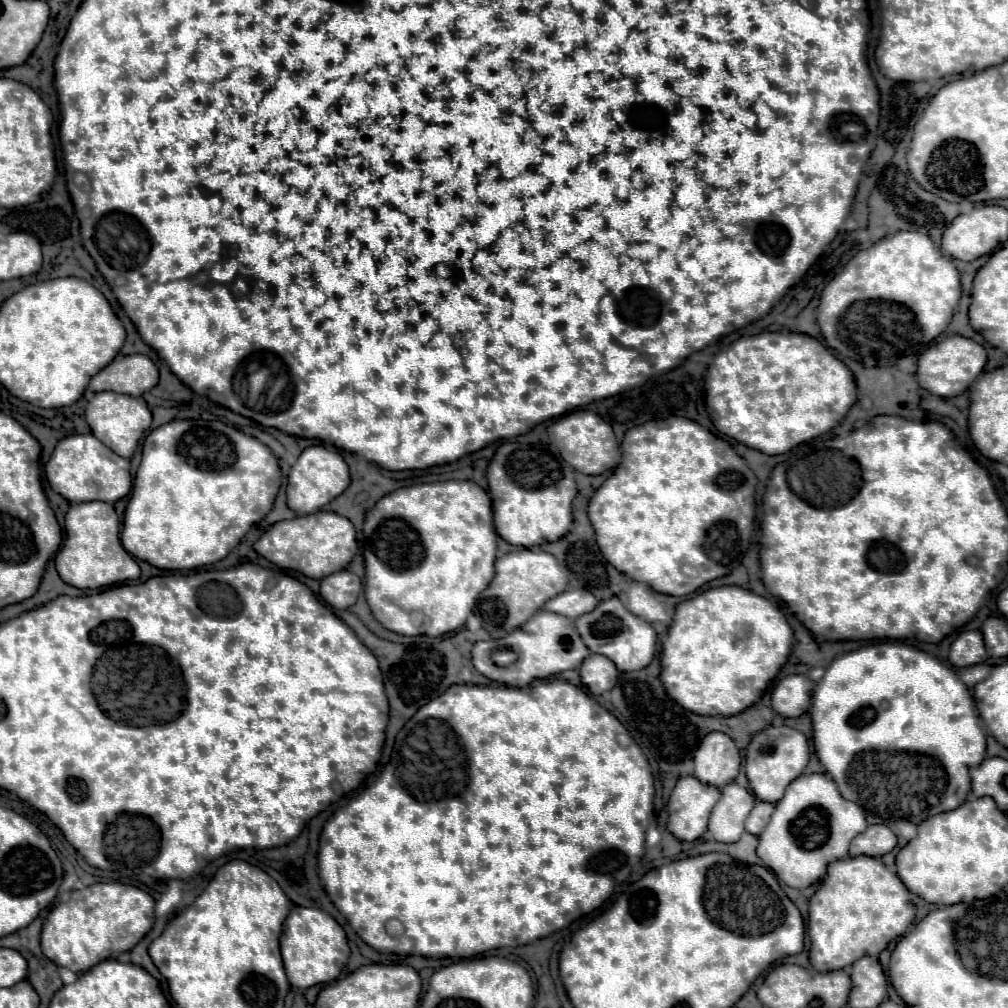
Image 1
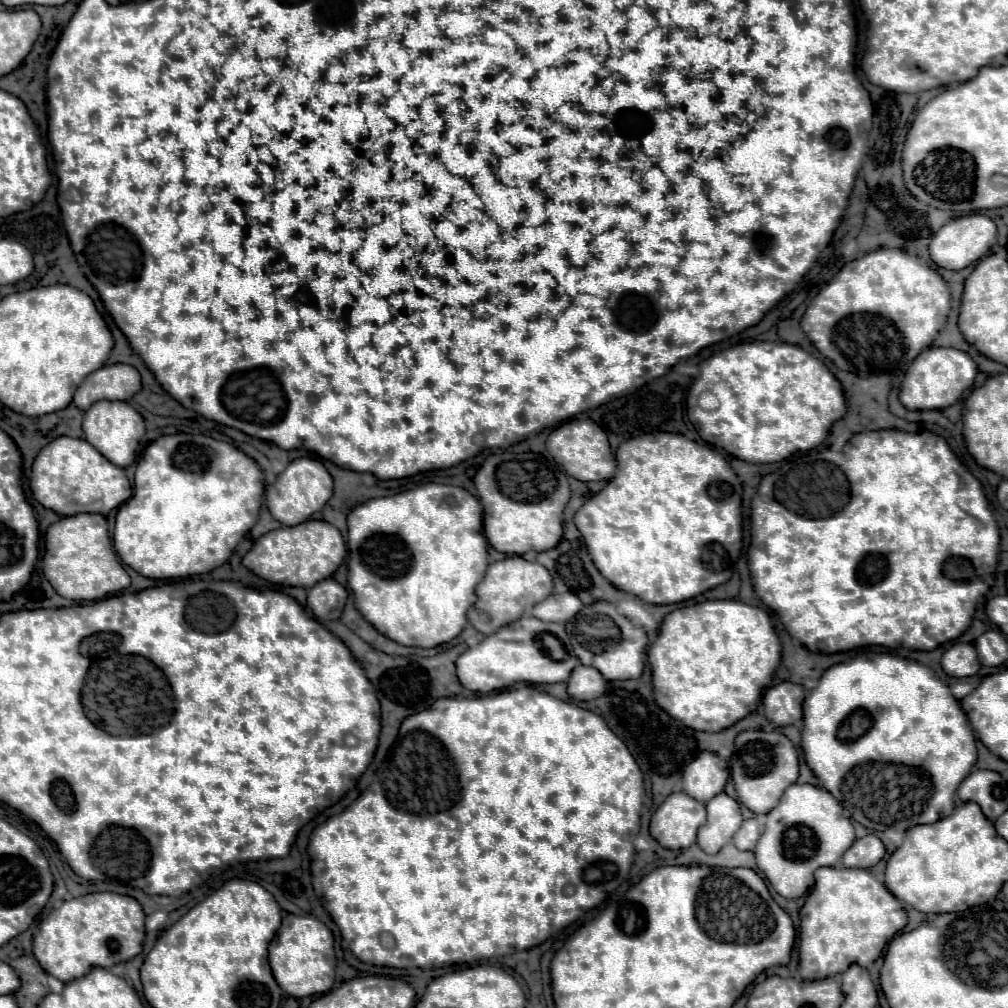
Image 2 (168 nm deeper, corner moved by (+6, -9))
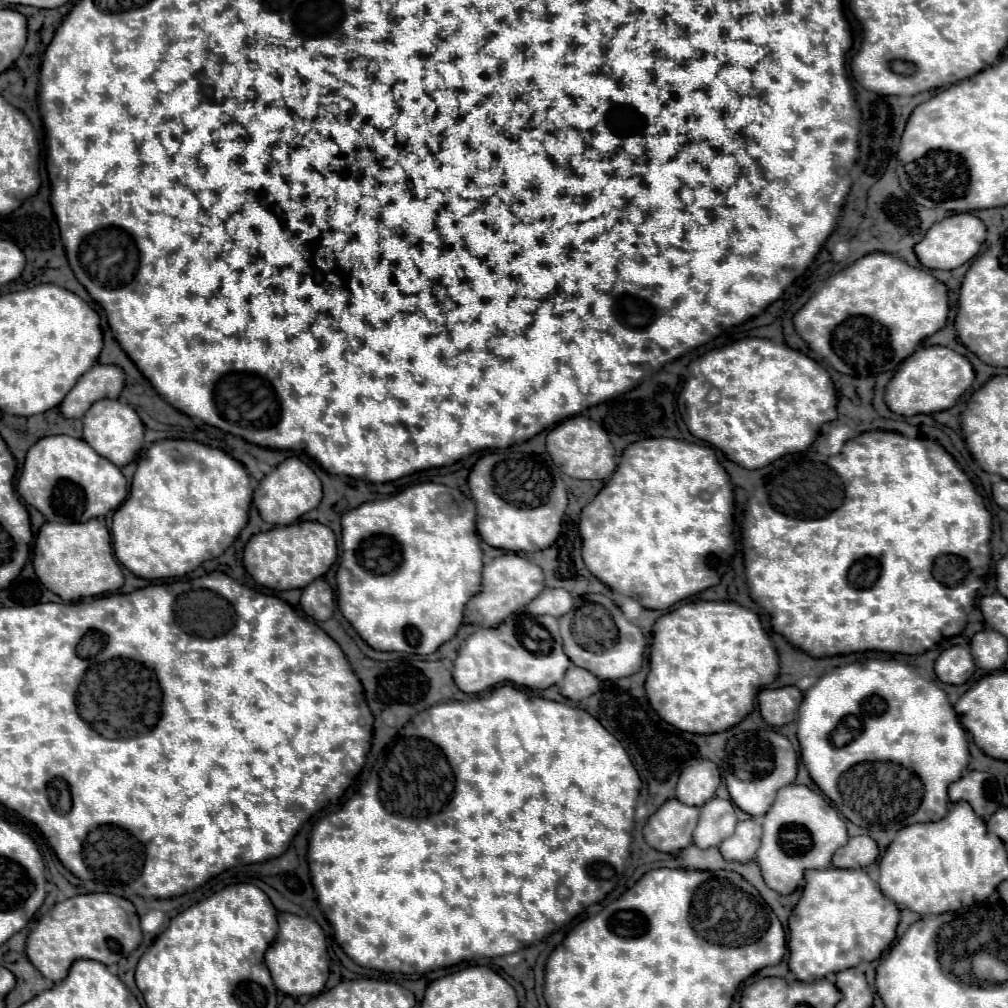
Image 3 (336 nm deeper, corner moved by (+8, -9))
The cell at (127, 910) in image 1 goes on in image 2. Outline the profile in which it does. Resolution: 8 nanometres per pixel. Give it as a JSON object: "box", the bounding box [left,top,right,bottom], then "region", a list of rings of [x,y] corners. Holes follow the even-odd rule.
{"box":[34,892,144,982],"region":[[[94,892],[74,898],[42,920],[34,936],[34,956],[48,974],[62,982],[82,978],[94,968],[110,968],[138,956],[144,940],[144,918],[140,902],[132,896]]]}

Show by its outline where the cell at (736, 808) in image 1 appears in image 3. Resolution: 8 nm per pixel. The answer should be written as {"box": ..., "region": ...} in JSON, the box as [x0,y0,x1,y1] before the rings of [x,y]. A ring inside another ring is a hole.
{"box":[694,798,736,848],"region":[[[712,798],[700,808],[700,820],[694,828],[694,844],[698,848],[720,846],[722,840],[734,834],[736,812],[728,800]]]}

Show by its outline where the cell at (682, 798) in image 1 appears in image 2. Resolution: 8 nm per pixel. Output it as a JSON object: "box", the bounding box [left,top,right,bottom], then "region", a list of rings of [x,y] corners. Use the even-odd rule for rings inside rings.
{"box":[650,792,706,850],"region":[[[686,792],[670,794],[650,820],[652,838],[670,850],[682,850],[696,842],[696,832],[706,824],[706,806]]]}

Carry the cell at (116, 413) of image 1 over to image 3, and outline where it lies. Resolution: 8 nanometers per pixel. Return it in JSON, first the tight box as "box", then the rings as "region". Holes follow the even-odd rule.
{"box":[84,400,144,466],"region":[[[100,400],[94,402],[88,414],[84,416],[84,440],[104,458],[116,466],[126,466],[134,460],[144,440],[144,424],[138,418],[136,410],[120,400]]]}

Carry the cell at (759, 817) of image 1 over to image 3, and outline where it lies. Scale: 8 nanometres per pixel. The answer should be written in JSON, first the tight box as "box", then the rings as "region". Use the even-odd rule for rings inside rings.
{"box":[718,820,762,864],"region":[[[756,820],[738,822],[736,832],[730,838],[726,838],[718,846],[718,850],[724,856],[724,860],[746,864],[756,858],[760,838],[762,838],[762,826]]]}

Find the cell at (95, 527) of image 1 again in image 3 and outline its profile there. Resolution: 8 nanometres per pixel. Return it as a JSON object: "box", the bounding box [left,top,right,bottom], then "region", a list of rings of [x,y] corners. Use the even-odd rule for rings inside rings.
{"box":[34,518,124,600],"region":[[[92,518],[88,522],[46,522],[34,544],[34,572],[38,580],[58,594],[62,600],[78,600],[88,596],[98,596],[104,592],[116,592],[124,584],[122,570],[114,558],[110,544],[110,534],[102,518]]]}

